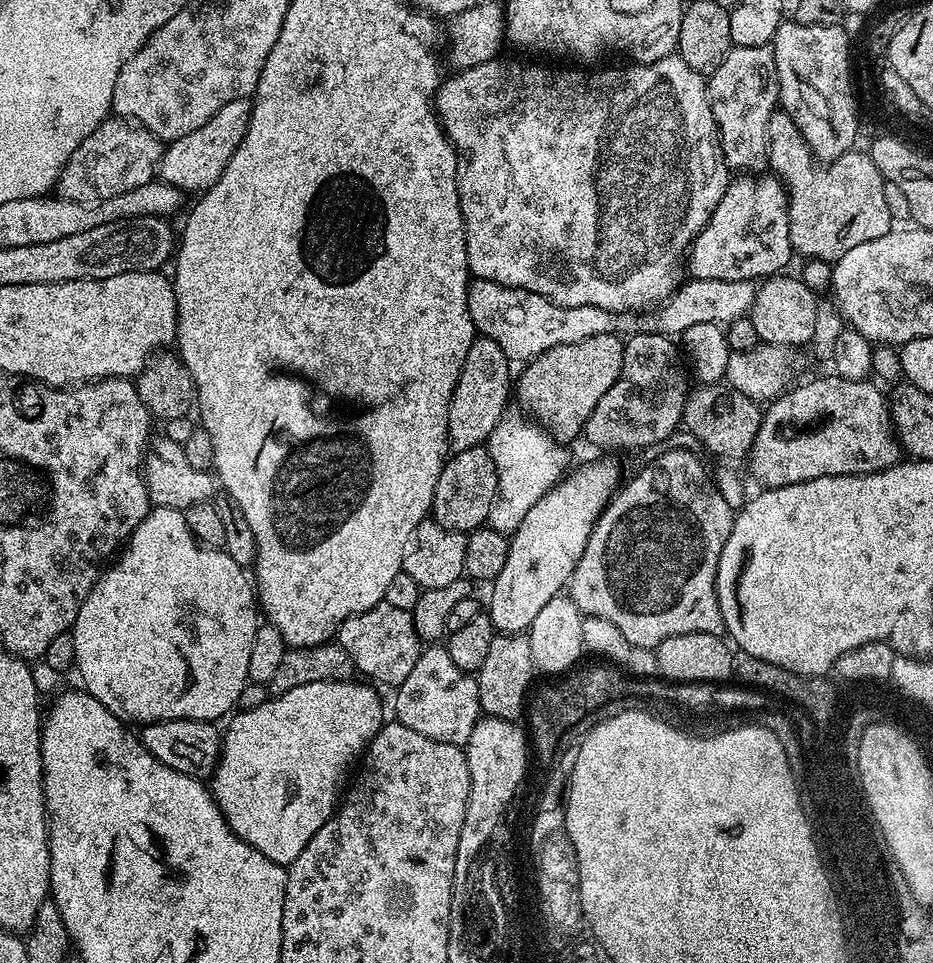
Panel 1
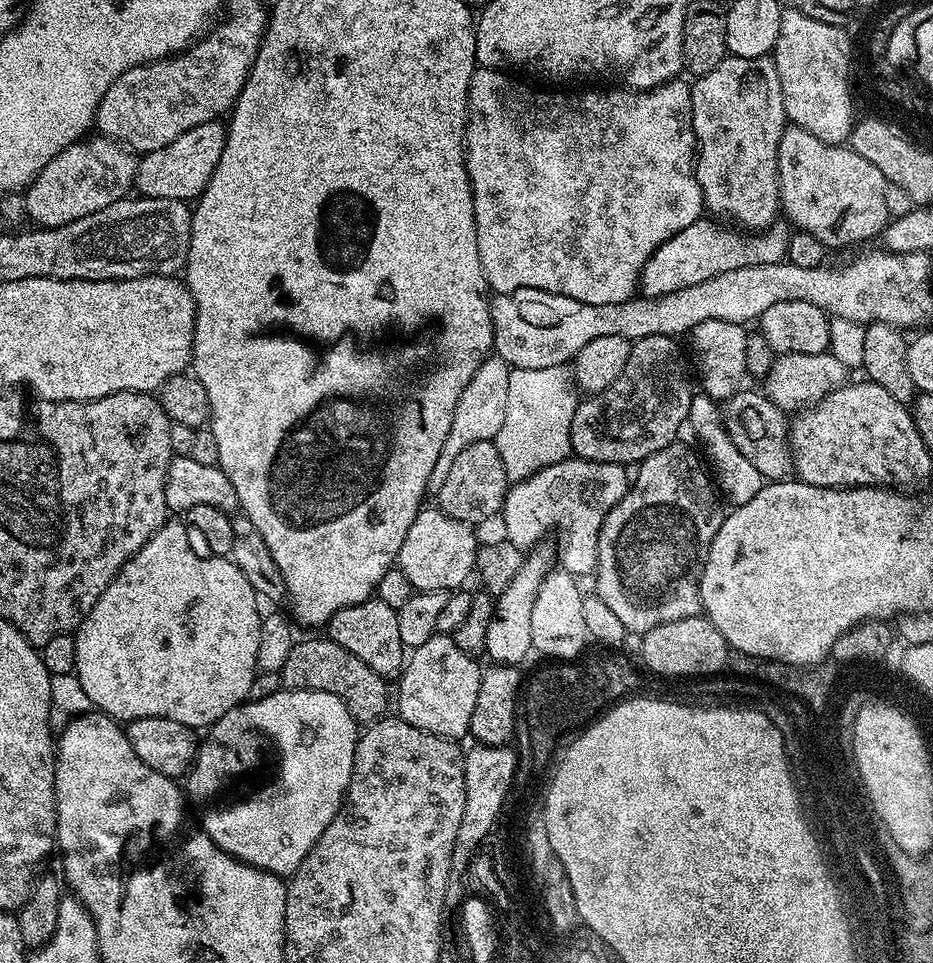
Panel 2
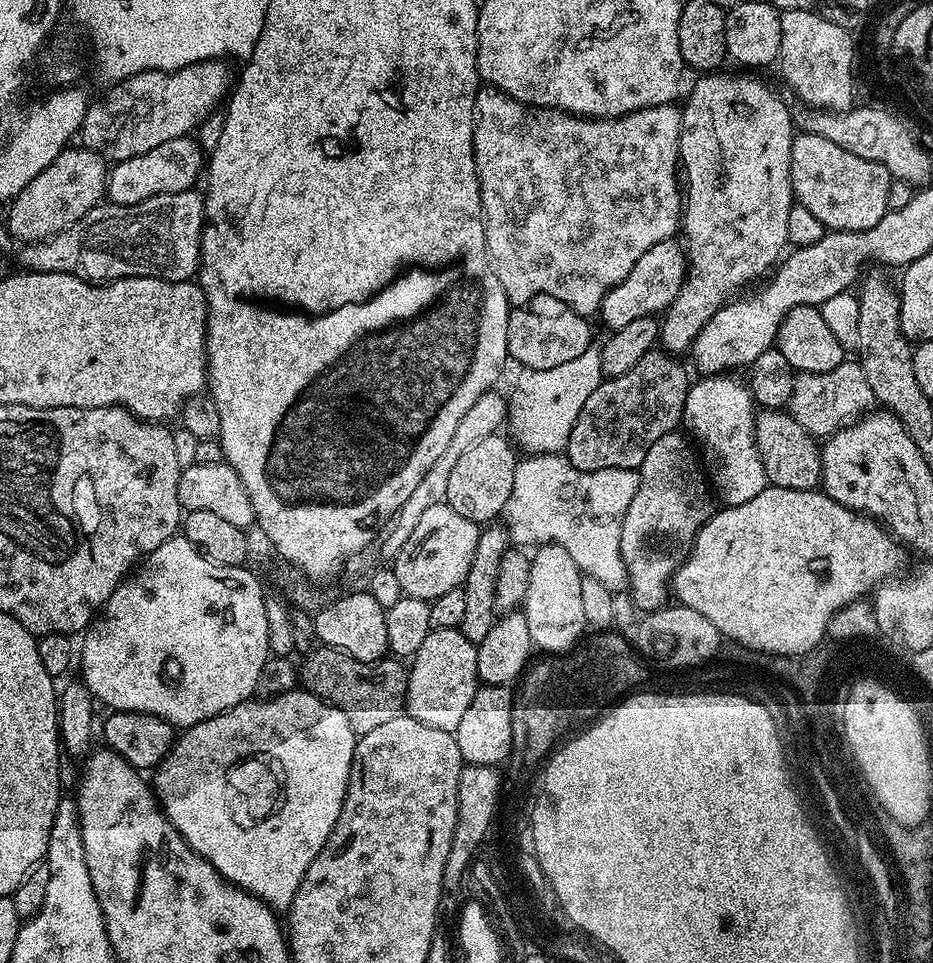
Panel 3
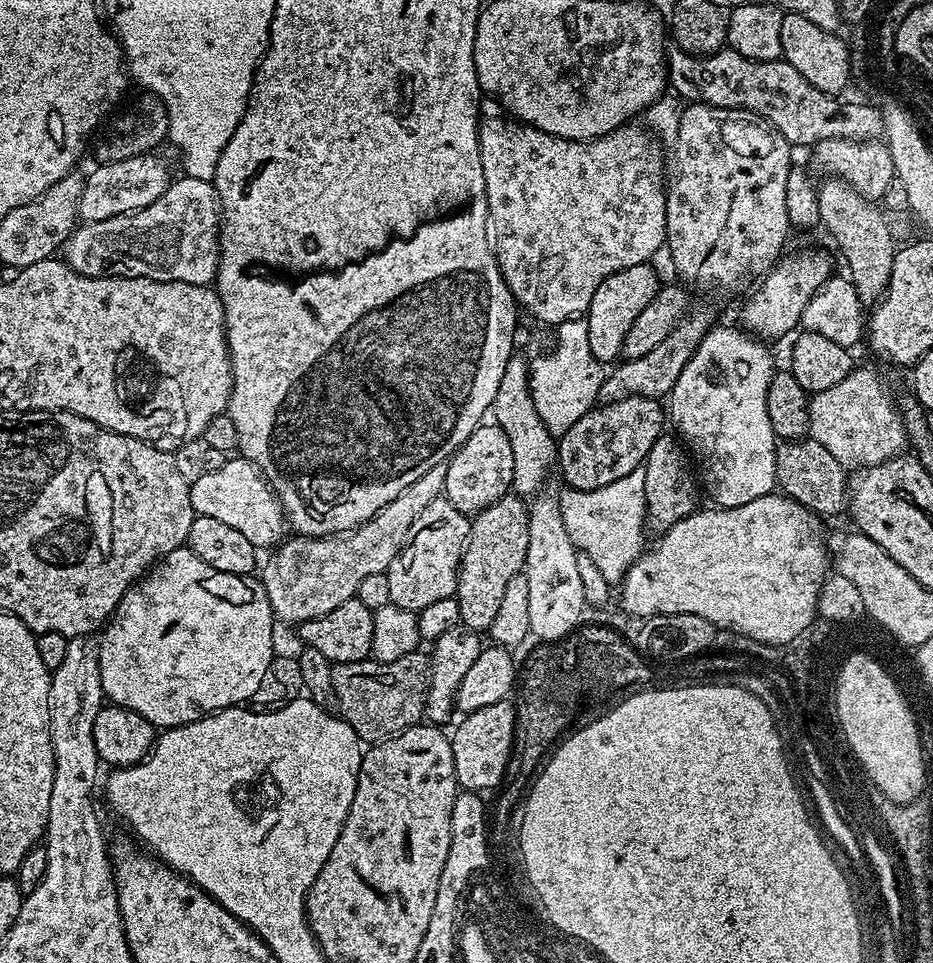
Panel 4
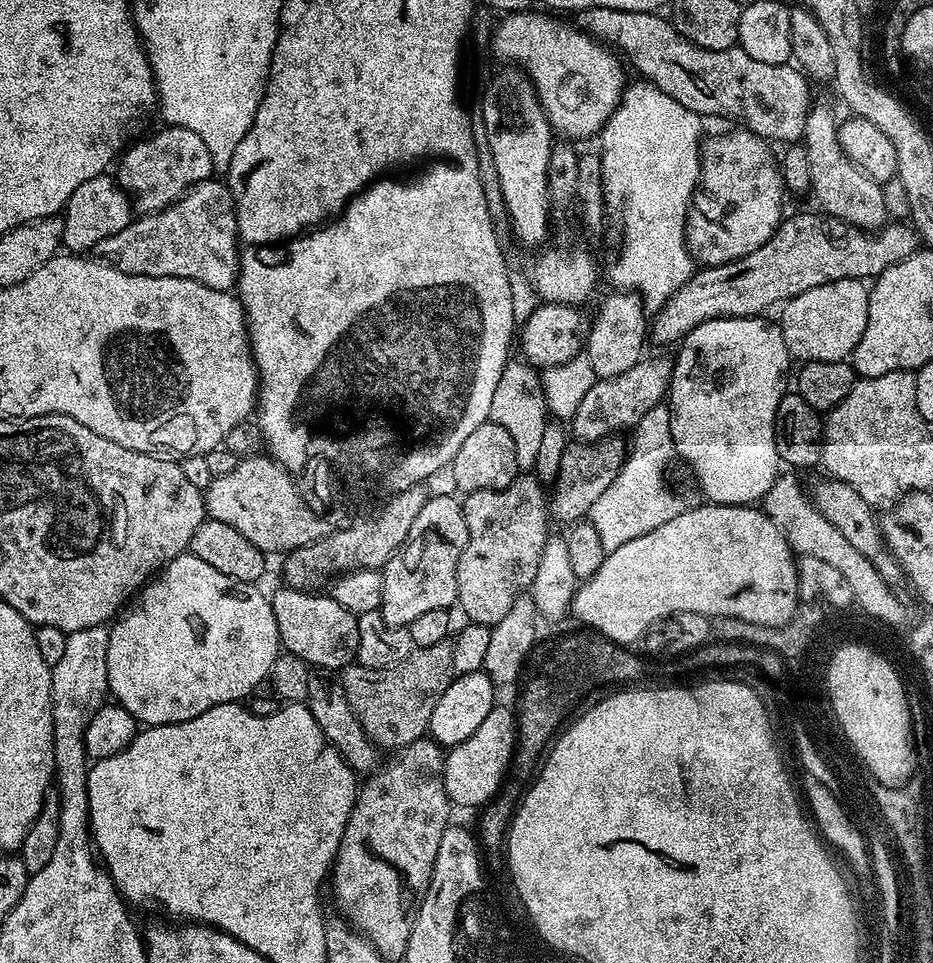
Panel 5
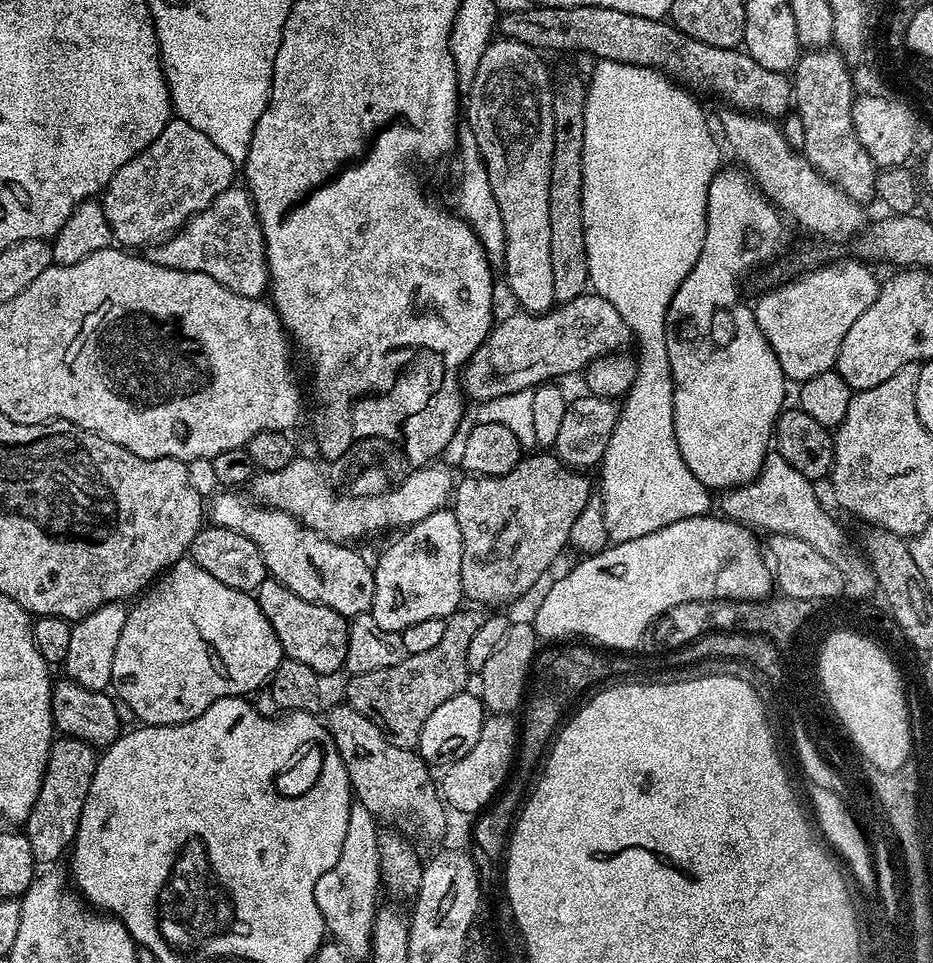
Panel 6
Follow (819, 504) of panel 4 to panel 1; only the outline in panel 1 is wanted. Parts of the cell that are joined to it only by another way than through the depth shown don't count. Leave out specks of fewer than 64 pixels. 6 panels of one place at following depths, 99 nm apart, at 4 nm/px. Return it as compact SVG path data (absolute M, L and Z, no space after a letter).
M719 382L693 387L684 398L683 427L704 448L709 448L716 456L729 456L732 460L743 461L751 453L754 438L758 434L758 426L762 408L757 401L746 394Z

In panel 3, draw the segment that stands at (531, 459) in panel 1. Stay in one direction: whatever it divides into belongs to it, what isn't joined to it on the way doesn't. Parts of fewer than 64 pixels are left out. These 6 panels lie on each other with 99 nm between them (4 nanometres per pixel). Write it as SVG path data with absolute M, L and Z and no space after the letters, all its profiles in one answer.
M588 348L578 358L570 362L562 362L562 366L550 366L550 370L534 370L520 368L516 381L512 384L512 396L507 397L508 415L506 428L513 441L524 443L524 452L534 456L554 456L563 453L570 442L570 430L574 422L578 422L578 414L582 414L582 406L586 406L586 398L598 390L604 371L600 365L600 349Z

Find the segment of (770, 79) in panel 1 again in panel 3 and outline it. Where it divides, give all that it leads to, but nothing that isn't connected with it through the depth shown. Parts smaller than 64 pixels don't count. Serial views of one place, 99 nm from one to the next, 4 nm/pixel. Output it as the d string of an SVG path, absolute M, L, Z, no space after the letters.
M724 71L701 75L697 79L700 81L689 90L688 101L680 108L682 207L679 231L686 253L686 275L678 298L674 298L659 321L658 344L669 354L687 353L706 322L740 292L743 284L762 275L768 267L771 269L789 247L786 225L794 203L790 178L793 113L788 113L779 94L766 81L759 80L756 77L759 75L731 76Z

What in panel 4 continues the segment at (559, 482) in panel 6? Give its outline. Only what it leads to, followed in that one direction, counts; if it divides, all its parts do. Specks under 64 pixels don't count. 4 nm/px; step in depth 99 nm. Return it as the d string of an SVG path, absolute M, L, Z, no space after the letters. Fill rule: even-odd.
M627 396L609 404L601 403L587 412L564 436L559 437L560 472L568 488L582 492L598 490L618 478L626 478L647 460L656 439L666 428L666 412L659 399ZM509 494L471 517L468 545L464 547L464 557L460 560L455 595L461 625L470 630L481 634L489 631L510 578L523 573L526 546L530 542L528 509L529 505L521 497Z

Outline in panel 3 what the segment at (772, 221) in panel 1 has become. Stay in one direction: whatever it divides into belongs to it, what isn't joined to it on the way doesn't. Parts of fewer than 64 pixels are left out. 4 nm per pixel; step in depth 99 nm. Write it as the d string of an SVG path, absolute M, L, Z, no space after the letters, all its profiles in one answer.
M679 239L663 240L658 242L658 246L650 246L638 262L634 262L634 267L618 286L614 286L602 298L599 319L604 319L604 324L608 330L615 330L622 326L630 326L643 316L655 317L668 311L668 307L678 298L678 294L684 285L686 275L686 253Z

